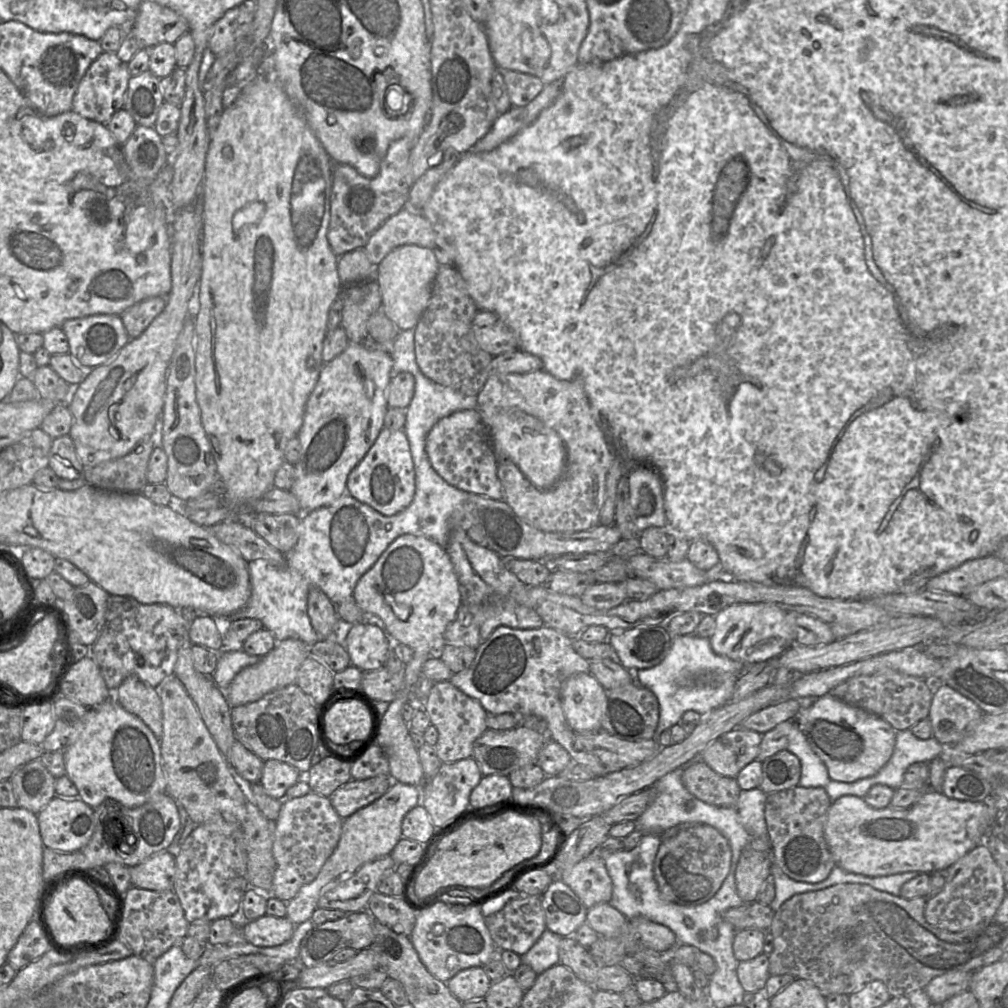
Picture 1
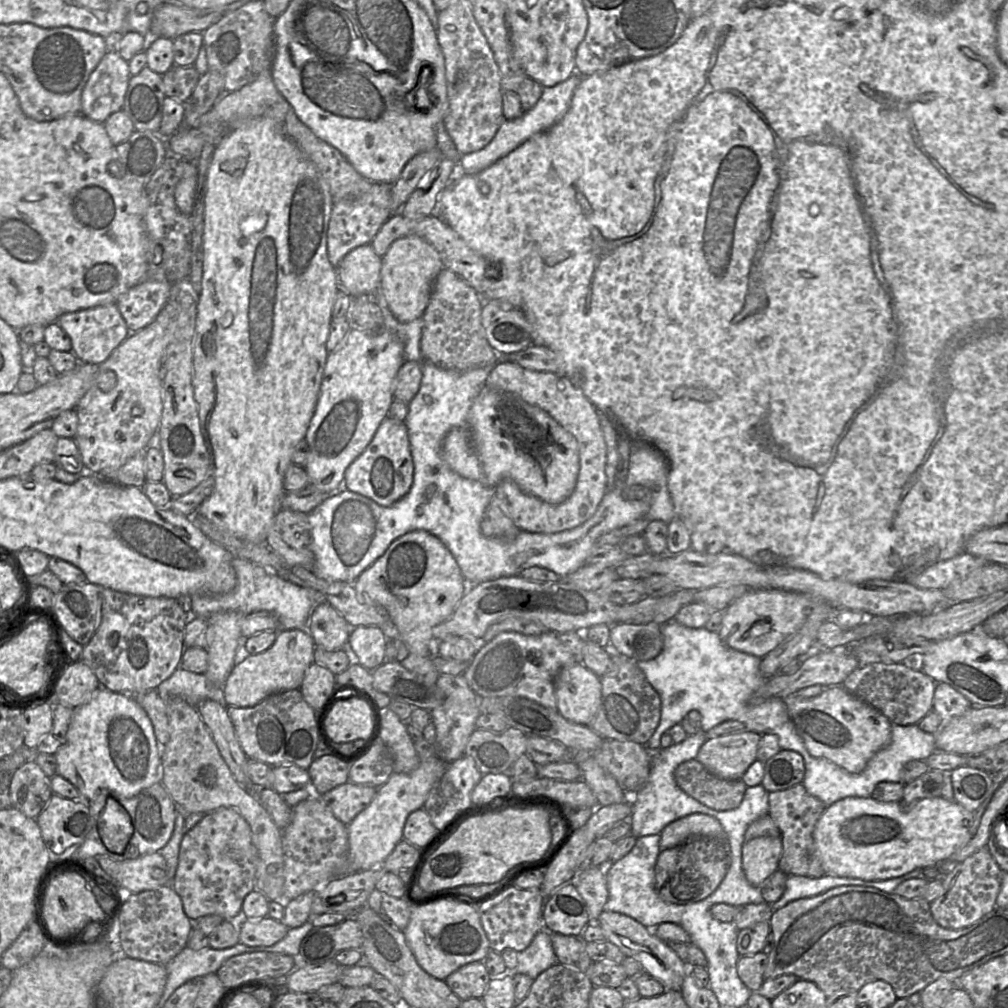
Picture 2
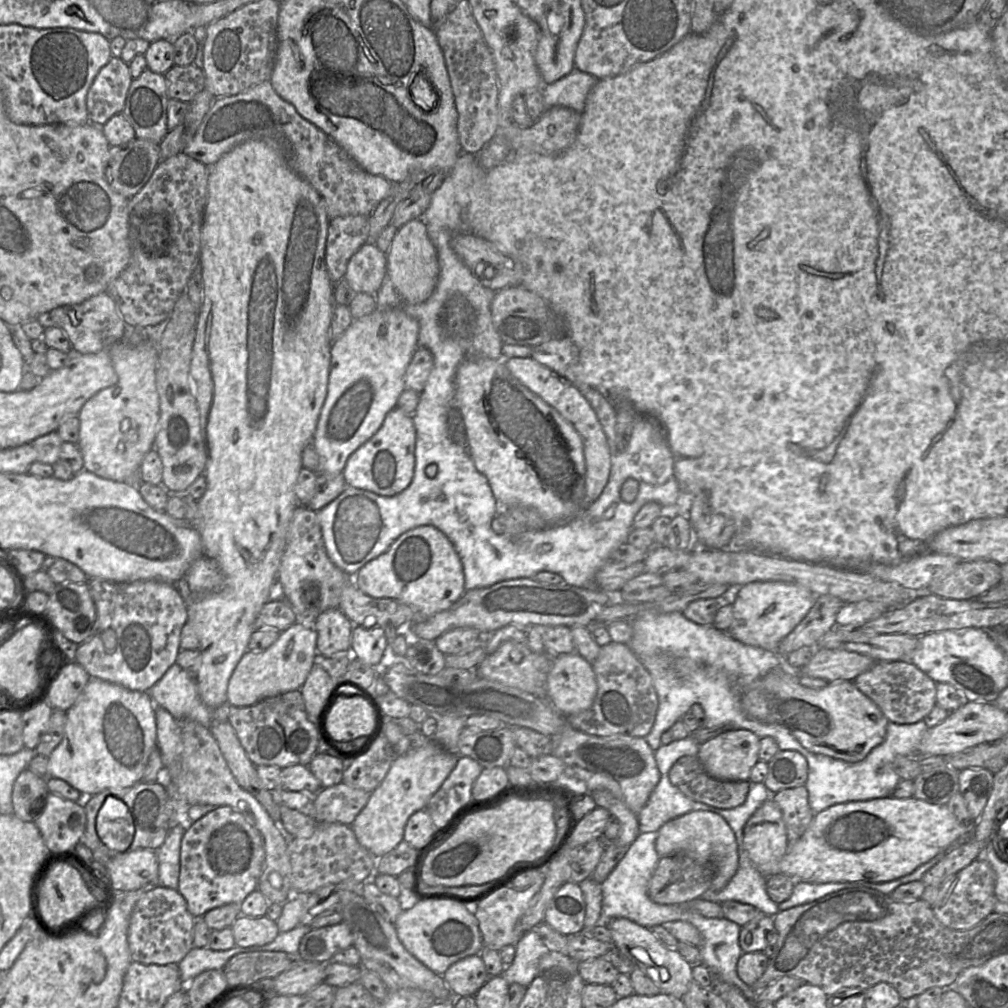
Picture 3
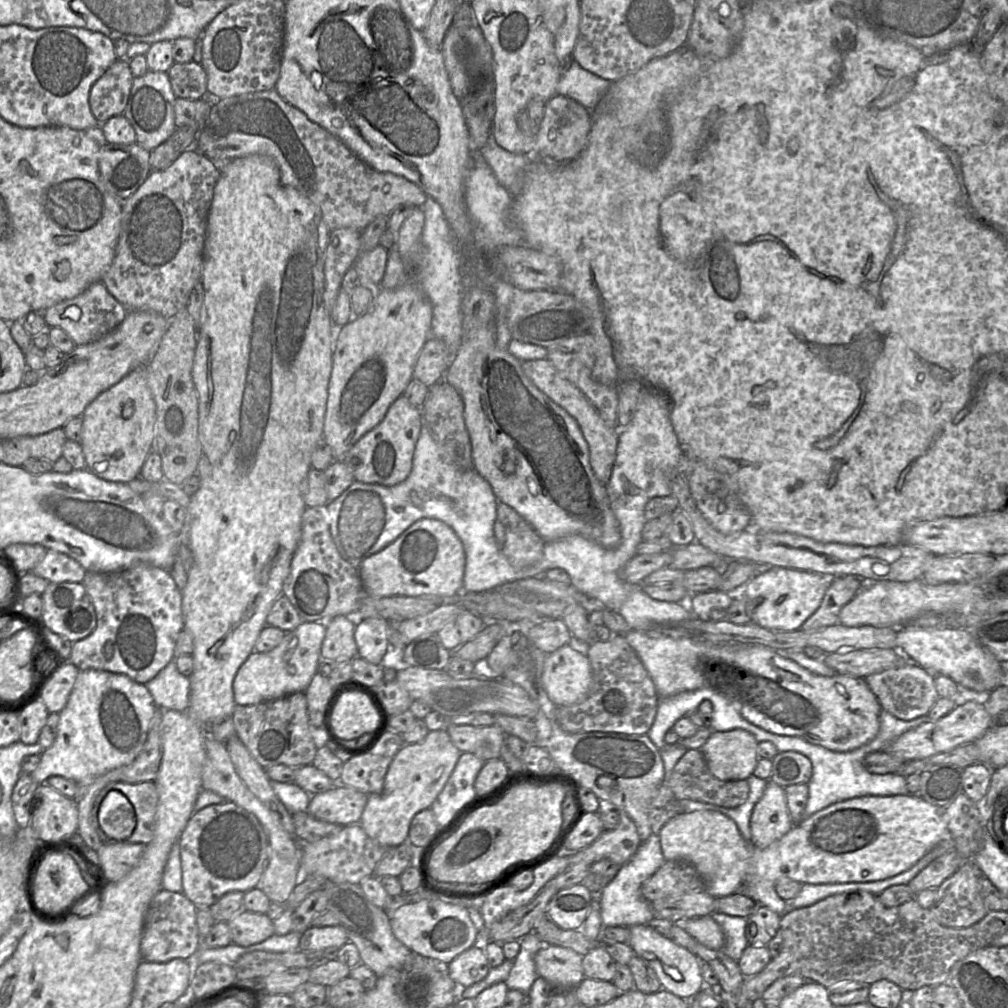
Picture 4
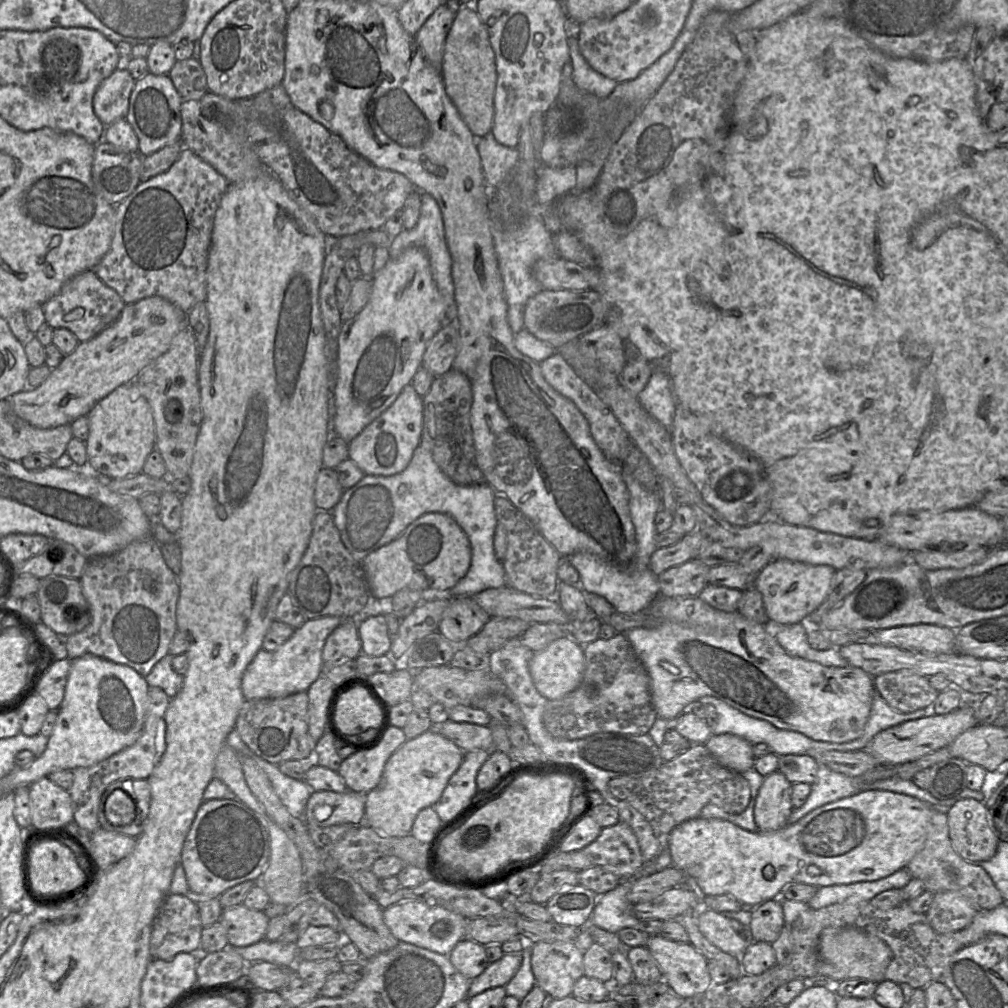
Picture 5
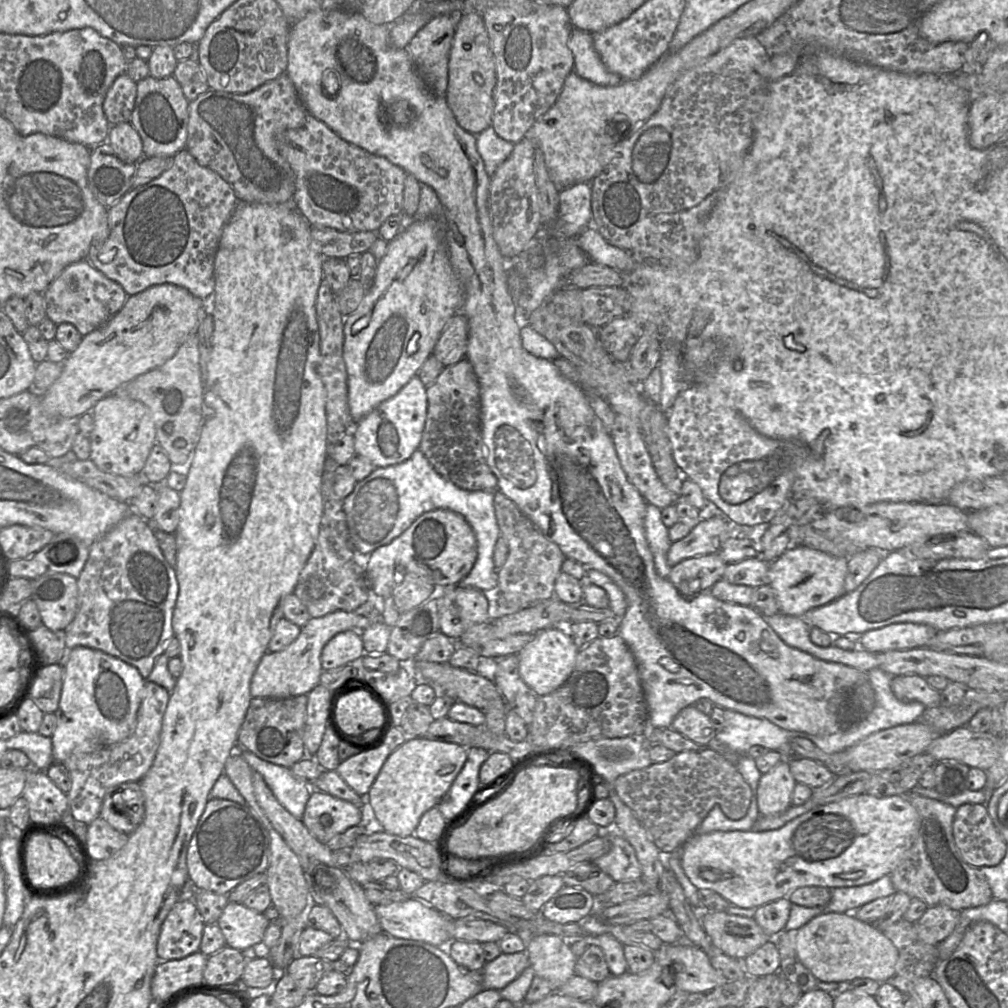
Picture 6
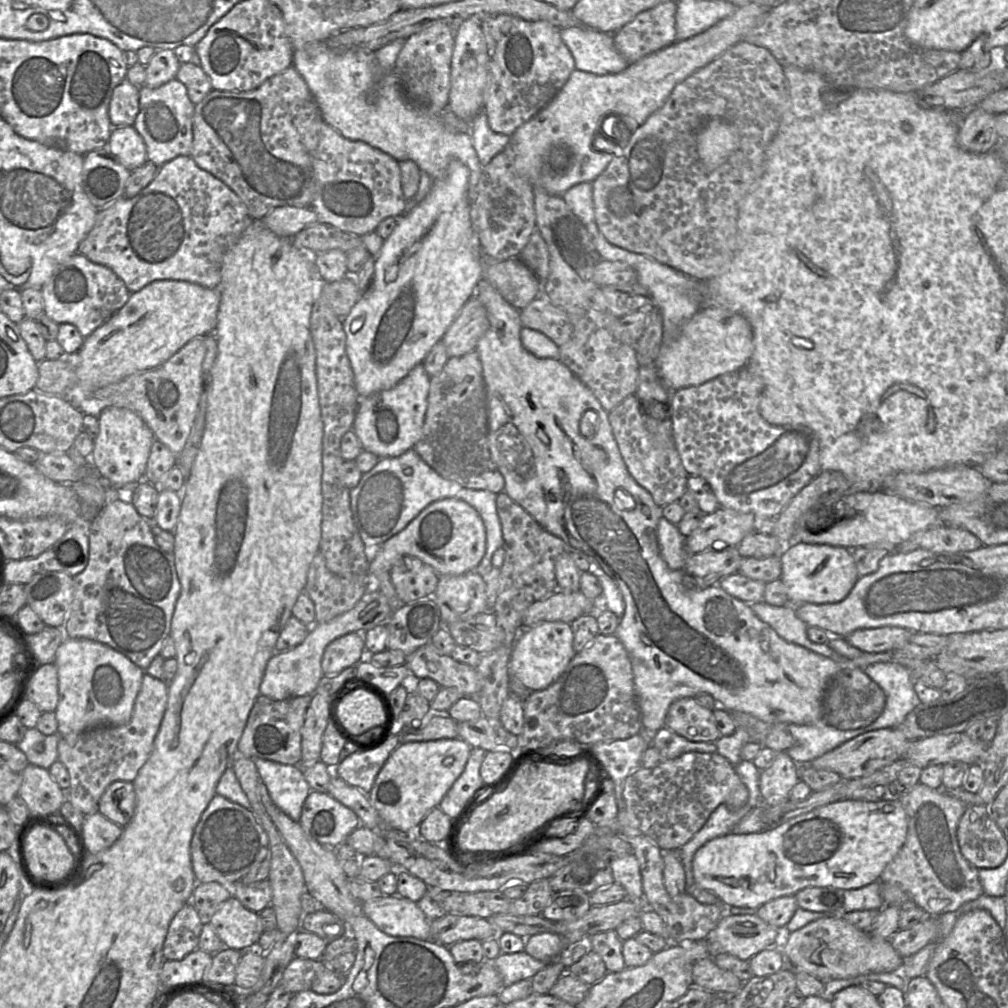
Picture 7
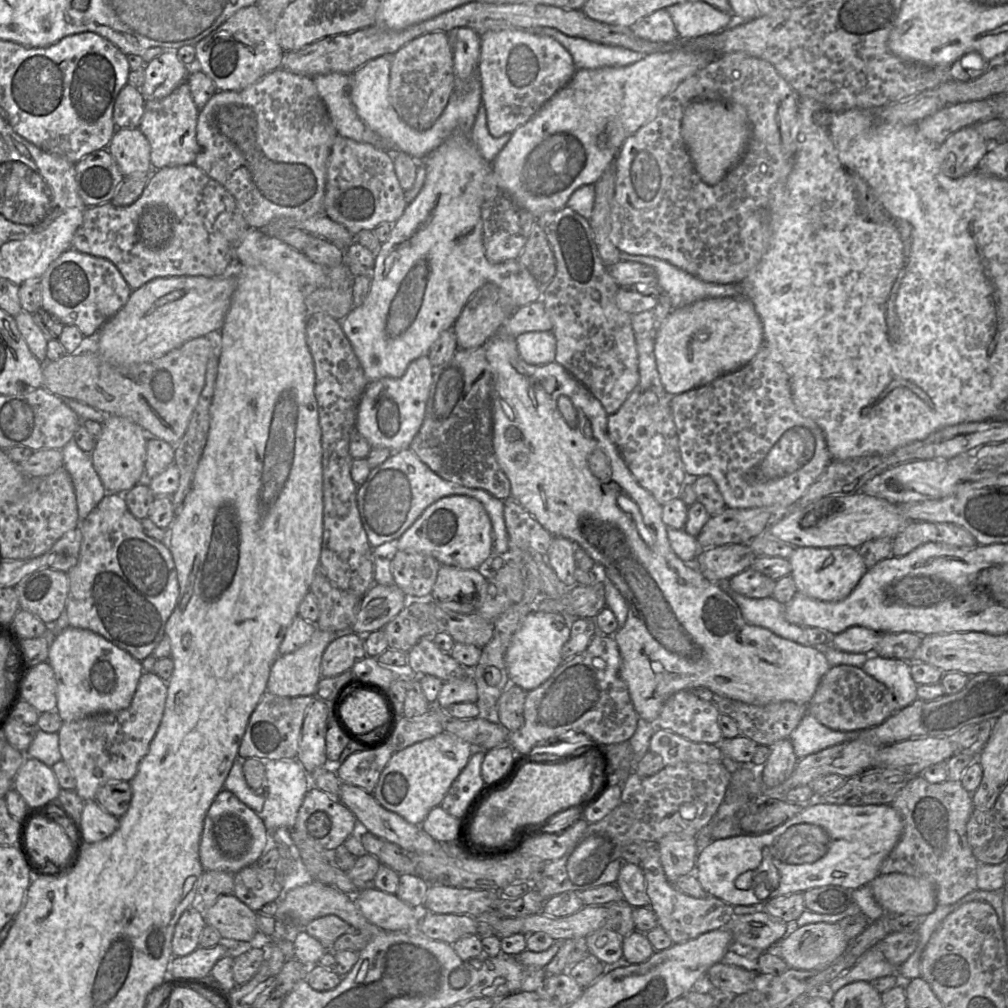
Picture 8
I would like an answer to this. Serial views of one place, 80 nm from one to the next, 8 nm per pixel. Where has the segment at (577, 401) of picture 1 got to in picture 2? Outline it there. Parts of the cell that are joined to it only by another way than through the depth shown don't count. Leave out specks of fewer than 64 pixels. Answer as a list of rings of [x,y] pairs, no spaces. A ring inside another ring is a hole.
[[[500,360],[493,366],[486,378],[485,386],[517,394],[525,402],[545,410],[564,429],[574,436],[578,444],[580,469],[577,482],[573,493],[564,502],[556,505],[544,502],[539,498],[523,491],[511,479],[501,480],[500,483],[494,488],[494,496],[501,501],[501,506],[503,506],[504,510],[511,517],[515,525],[520,528],[521,531],[533,533],[557,533],[578,527],[590,519],[595,514],[605,495],[605,492],[607,491],[607,457],[604,434],[602,432],[599,420],[600,413],[587,399],[582,389],[573,384],[573,382],[567,377],[553,372],[528,370],[510,360]]]

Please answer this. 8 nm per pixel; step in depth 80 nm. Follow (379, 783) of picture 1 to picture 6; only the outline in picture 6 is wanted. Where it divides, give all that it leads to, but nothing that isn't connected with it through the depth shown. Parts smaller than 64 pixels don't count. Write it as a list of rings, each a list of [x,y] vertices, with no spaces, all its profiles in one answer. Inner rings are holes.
[[[312,790],[302,822],[317,840],[327,843],[347,829],[367,822],[365,810],[323,791]]]

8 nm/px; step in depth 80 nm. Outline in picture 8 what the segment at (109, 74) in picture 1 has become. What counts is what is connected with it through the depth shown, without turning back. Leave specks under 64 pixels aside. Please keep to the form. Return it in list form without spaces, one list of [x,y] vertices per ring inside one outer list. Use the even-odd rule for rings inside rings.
[[[127,83],[119,92],[113,109],[117,128],[138,128],[143,117],[145,99],[140,89]]]

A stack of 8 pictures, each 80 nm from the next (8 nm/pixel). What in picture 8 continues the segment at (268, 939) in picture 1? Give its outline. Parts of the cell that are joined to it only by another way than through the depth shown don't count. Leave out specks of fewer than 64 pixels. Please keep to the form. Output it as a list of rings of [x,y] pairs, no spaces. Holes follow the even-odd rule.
[[[234,894],[220,896],[208,909],[202,909],[206,924],[214,927],[222,940],[250,942],[258,933],[257,912]]]

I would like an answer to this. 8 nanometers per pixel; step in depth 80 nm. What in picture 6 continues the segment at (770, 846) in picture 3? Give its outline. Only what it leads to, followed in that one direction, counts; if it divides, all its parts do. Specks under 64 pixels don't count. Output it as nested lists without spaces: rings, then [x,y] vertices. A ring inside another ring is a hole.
[[[782,759],[765,774],[757,787],[758,810],[761,816],[785,812],[792,805],[792,794],[797,781],[791,774],[787,759]]]

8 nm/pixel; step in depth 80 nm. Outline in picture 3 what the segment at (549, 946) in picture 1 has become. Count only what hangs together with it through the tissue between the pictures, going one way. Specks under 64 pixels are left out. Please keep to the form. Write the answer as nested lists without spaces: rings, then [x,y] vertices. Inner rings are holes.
[[[535,930],[525,933],[516,944],[513,962],[505,967],[501,976],[509,984],[528,987],[540,973],[539,960],[548,951]]]

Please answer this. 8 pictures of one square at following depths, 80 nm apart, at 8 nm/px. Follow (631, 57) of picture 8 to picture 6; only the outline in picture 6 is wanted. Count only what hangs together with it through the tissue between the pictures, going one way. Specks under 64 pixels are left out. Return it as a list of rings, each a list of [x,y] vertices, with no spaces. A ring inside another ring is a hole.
[[[572,28],[568,42],[574,58],[575,73],[596,85],[611,87],[623,82],[621,76],[611,72],[594,48],[592,34]]]

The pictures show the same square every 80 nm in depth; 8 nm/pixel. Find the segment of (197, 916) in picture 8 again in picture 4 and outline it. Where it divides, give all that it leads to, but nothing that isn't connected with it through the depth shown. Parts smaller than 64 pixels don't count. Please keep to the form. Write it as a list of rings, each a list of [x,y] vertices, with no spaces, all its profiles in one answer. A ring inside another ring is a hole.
[[[165,889],[160,890],[151,900],[145,914],[140,952],[143,961],[166,963],[173,959],[188,959],[202,947],[197,927],[197,908],[183,893],[174,893]]]

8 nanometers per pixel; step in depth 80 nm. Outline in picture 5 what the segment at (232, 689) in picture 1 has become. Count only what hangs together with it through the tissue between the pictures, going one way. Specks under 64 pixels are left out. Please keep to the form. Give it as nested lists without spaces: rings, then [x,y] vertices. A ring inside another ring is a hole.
[[[325,616],[306,620],[294,629],[292,636],[274,651],[259,650],[247,666],[241,682],[245,700],[282,698],[306,692],[321,675],[322,651],[327,637],[345,620],[338,616]]]

